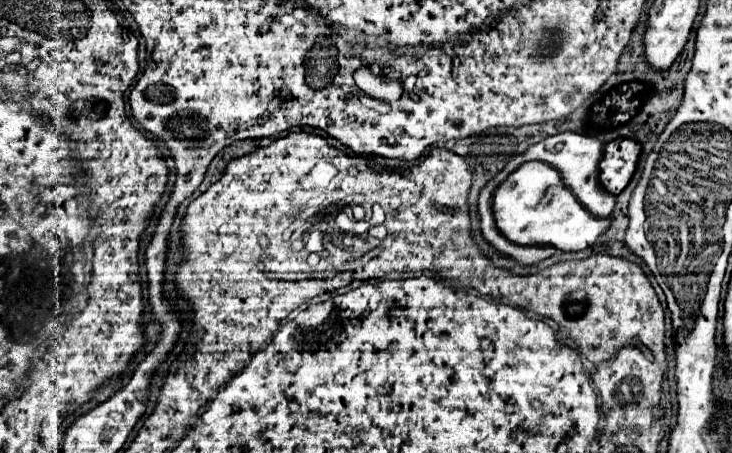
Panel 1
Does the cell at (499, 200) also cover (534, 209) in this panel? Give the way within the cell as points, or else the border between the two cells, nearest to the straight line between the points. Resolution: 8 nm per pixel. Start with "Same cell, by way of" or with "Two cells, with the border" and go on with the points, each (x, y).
Same cell, by way of (517, 210)

